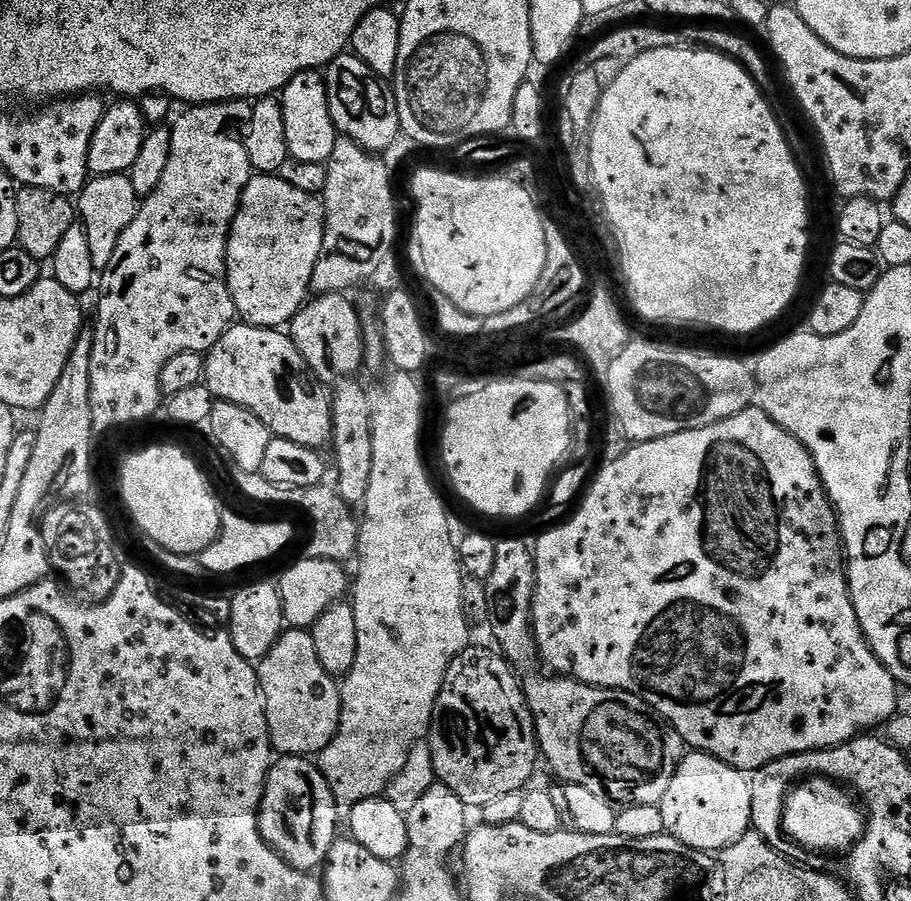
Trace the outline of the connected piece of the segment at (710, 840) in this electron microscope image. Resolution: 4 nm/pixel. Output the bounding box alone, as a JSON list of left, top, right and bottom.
[659,750,752,854]

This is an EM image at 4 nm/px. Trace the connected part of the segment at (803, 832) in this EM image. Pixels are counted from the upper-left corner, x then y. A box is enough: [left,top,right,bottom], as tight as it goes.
[784,778,865,853]

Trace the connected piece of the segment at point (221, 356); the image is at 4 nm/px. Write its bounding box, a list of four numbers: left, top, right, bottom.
[204,322,332,450]

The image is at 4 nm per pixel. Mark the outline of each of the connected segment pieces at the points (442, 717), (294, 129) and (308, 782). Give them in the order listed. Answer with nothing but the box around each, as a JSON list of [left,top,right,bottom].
[[430,646,542,810],[279,71,338,165],[260,756,342,874]]

